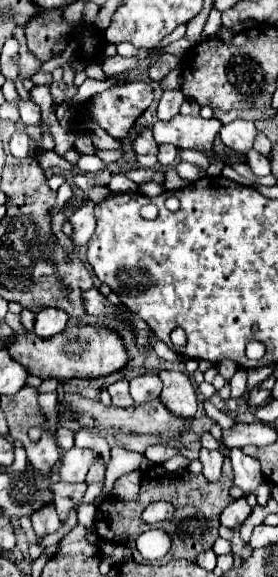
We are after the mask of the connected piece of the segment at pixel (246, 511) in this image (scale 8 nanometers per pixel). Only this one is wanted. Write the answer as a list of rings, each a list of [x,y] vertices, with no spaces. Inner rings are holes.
[[[238,498],[238,500],[234,500],[234,502],[230,502],[230,504],[226,506],[226,510],[224,510],[222,516],[220,516],[220,524],[226,526],[226,528],[236,530],[236,528],[240,528],[242,522],[250,516],[250,512],[252,512],[252,508],[248,506],[246,498]]]

